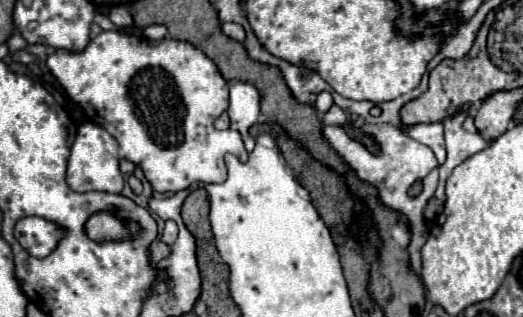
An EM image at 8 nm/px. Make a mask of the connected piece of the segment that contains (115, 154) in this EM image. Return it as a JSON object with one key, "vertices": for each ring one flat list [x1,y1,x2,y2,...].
{"vertices":[[85,122,79,126,69,156,67,184,75,192,87,192,87,190,121,192,123,190,124,178,119,170,119,144,105,128,93,122]]}

